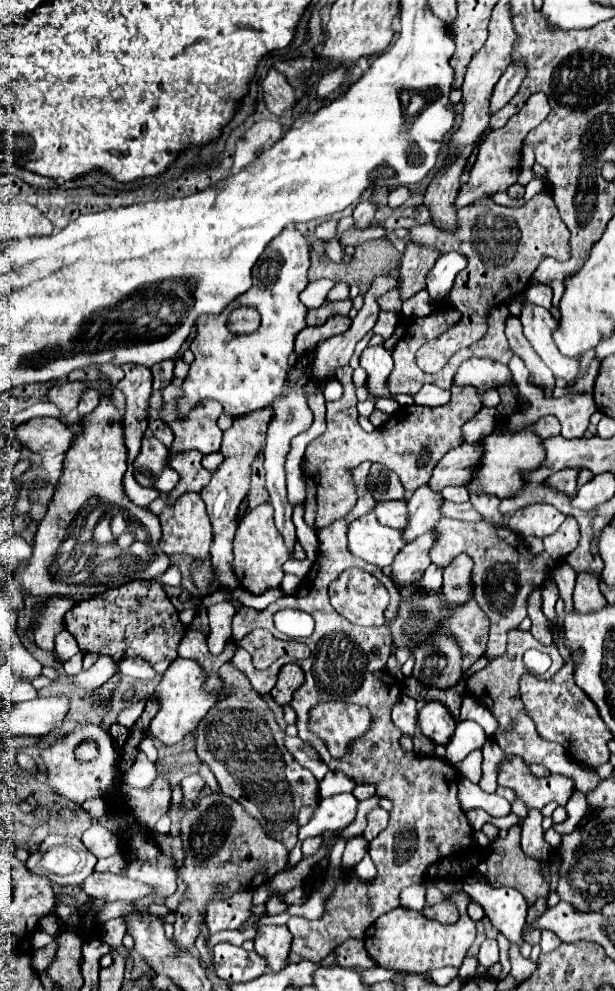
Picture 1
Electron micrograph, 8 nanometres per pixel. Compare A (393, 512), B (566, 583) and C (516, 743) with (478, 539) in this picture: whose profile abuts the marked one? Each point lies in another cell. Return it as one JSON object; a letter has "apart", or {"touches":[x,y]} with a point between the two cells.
{"A":"apart","B":{"touches":[555,567]},"C":{"touches":[505,644]}}

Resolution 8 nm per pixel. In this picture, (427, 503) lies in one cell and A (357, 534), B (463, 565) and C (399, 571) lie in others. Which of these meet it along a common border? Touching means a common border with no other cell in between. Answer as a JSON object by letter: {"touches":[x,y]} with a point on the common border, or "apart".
{"A":{"touches":[402,537]},"B":"apart","C":{"touches":[418,536]}}

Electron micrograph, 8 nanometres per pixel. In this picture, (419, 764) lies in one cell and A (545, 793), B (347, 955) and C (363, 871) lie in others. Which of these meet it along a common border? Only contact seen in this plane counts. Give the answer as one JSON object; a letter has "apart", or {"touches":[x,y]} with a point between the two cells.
{"A":"apart","B":{"touches":[345,941]},"C":{"touches":[375,868]}}

